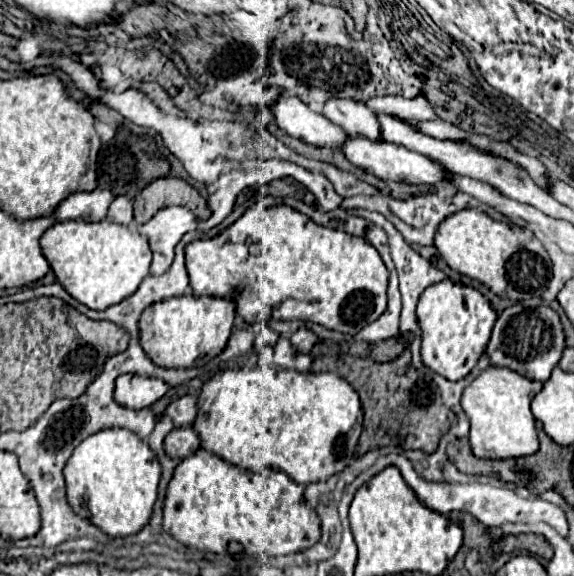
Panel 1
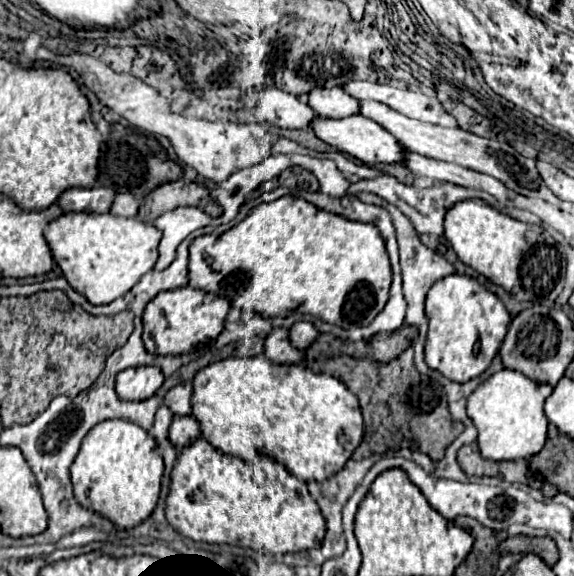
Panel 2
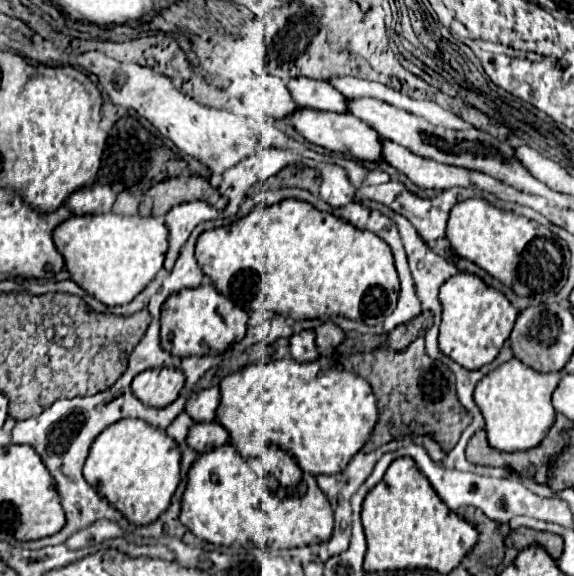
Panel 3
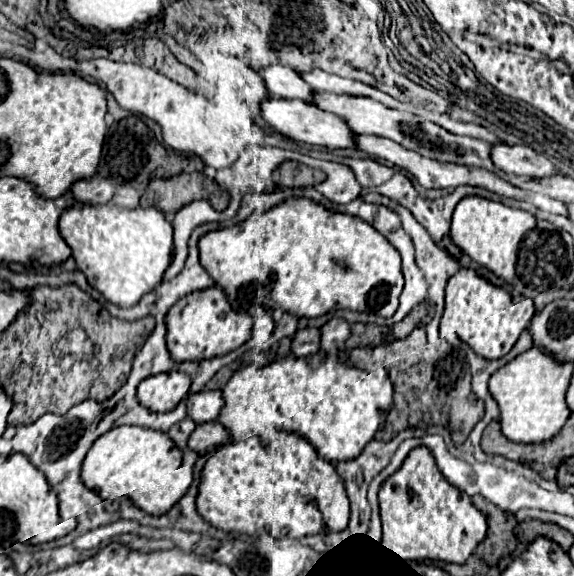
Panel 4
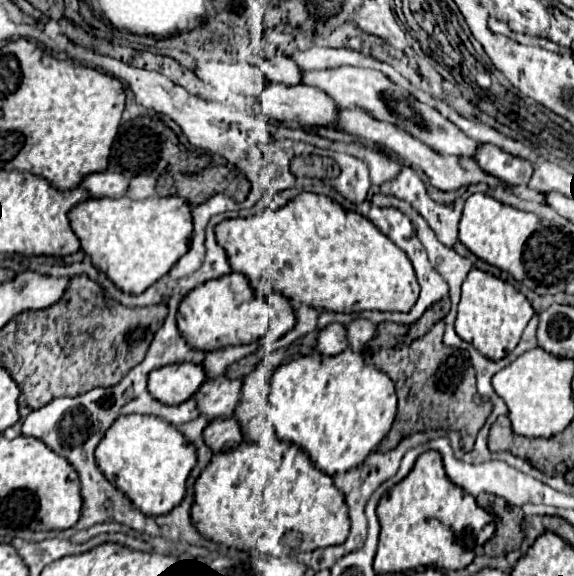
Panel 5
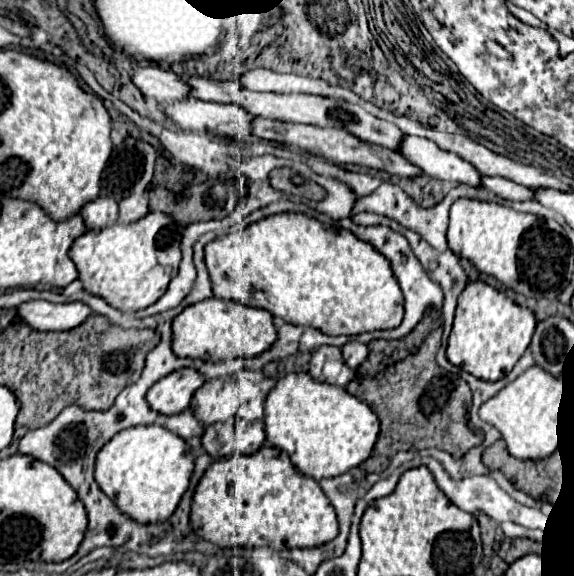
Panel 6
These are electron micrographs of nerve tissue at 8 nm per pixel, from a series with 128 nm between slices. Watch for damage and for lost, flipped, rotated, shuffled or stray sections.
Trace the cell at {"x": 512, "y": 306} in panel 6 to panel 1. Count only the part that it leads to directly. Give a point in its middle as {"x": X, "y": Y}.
{"x": 457, "y": 321}

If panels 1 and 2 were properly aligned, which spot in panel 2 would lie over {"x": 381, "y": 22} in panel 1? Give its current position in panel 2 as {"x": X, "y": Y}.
{"x": 376, "y": 20}

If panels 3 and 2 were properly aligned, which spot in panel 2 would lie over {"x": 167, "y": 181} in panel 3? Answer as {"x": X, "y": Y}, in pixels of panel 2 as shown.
{"x": 171, "y": 185}

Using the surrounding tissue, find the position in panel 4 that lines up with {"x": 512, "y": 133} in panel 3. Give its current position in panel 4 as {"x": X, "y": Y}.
{"x": 505, "y": 133}

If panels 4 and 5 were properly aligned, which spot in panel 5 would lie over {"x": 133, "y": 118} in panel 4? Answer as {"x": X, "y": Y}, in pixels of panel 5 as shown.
{"x": 145, "y": 119}

